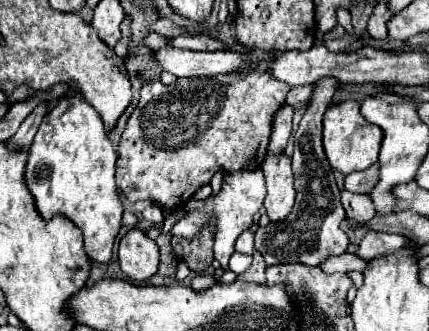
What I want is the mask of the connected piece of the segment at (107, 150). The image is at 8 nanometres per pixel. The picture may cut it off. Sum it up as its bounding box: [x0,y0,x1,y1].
[26,94,122,262]

